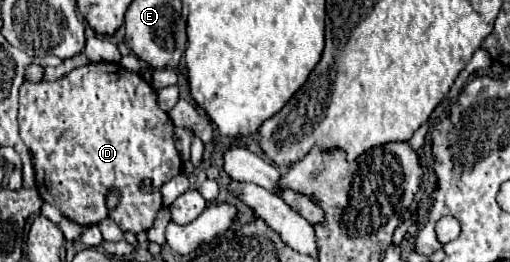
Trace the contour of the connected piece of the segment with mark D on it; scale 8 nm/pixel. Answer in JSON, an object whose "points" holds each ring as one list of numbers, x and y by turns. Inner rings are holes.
{"points":[[89,63,57,81,33,83,25,79,19,89,19,101,21,139,33,153,37,191,49,205,85,227,107,217,123,231,133,233,147,231,153,225,161,209,161,191,143,191,143,181,149,179,153,187,163,187,183,171,183,159,175,147,173,121,159,107,155,89,139,73,131,73,119,63],[109,191,119,195,119,203,113,209,105,201]]}

